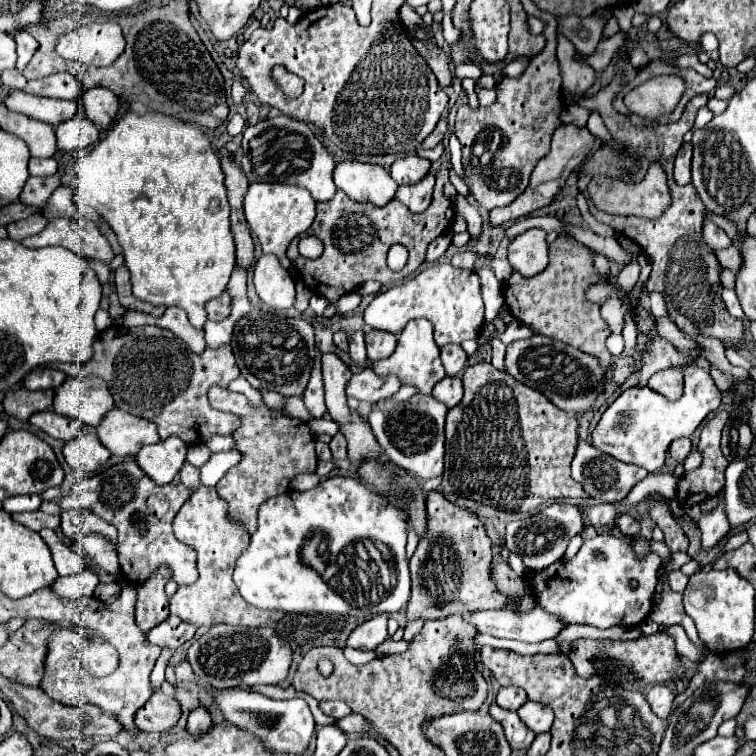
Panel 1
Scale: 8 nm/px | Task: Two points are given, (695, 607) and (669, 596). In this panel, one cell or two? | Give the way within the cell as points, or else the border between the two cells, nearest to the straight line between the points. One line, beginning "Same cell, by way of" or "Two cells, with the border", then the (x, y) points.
Two cells, with the border (682, 593), (682, 601), (685, 612), (695, 621), (699, 638), (701, 638), (701, 640), (705, 642), (707, 648), (712, 653)

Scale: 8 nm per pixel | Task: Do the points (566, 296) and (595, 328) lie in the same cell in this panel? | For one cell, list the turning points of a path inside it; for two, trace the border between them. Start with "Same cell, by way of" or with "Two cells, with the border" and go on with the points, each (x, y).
Same cell, by way of (573, 318)

